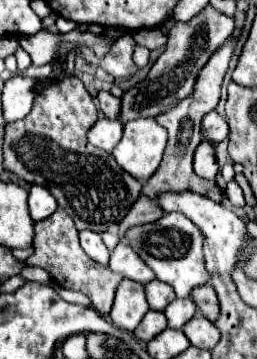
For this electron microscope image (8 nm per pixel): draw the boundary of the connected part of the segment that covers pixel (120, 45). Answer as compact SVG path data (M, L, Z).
M130 34L116 40L112 44L110 52L102 58L96 56L92 50L82 50L82 54L84 54L84 60L88 64L104 68L114 78L128 78L128 76L134 76L138 72L138 66L134 64L134 60L130 56Z

